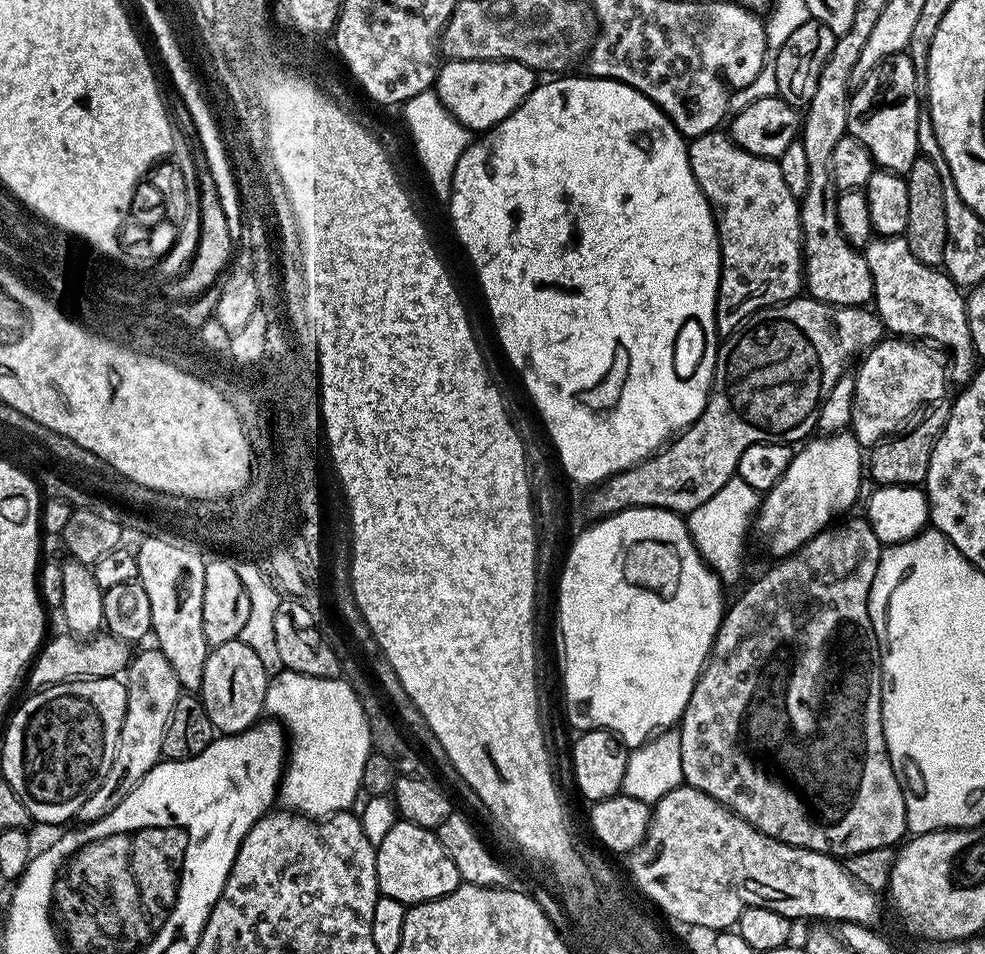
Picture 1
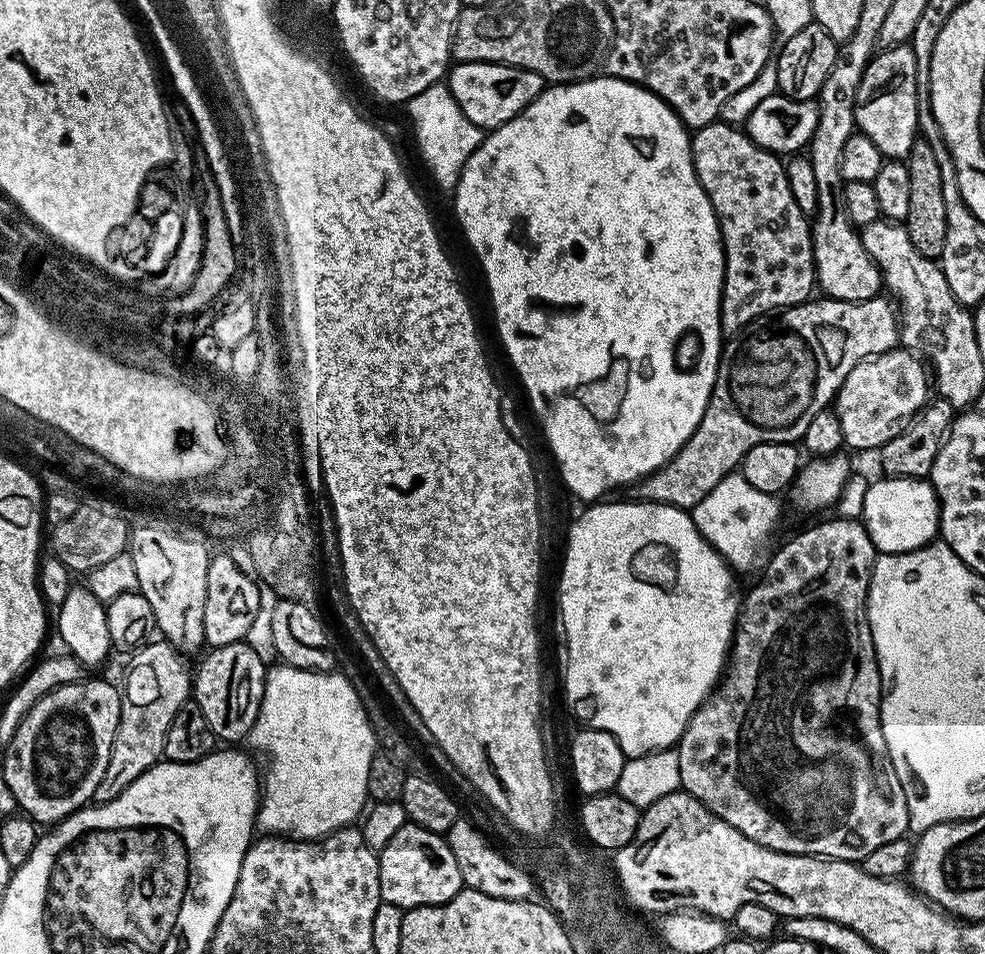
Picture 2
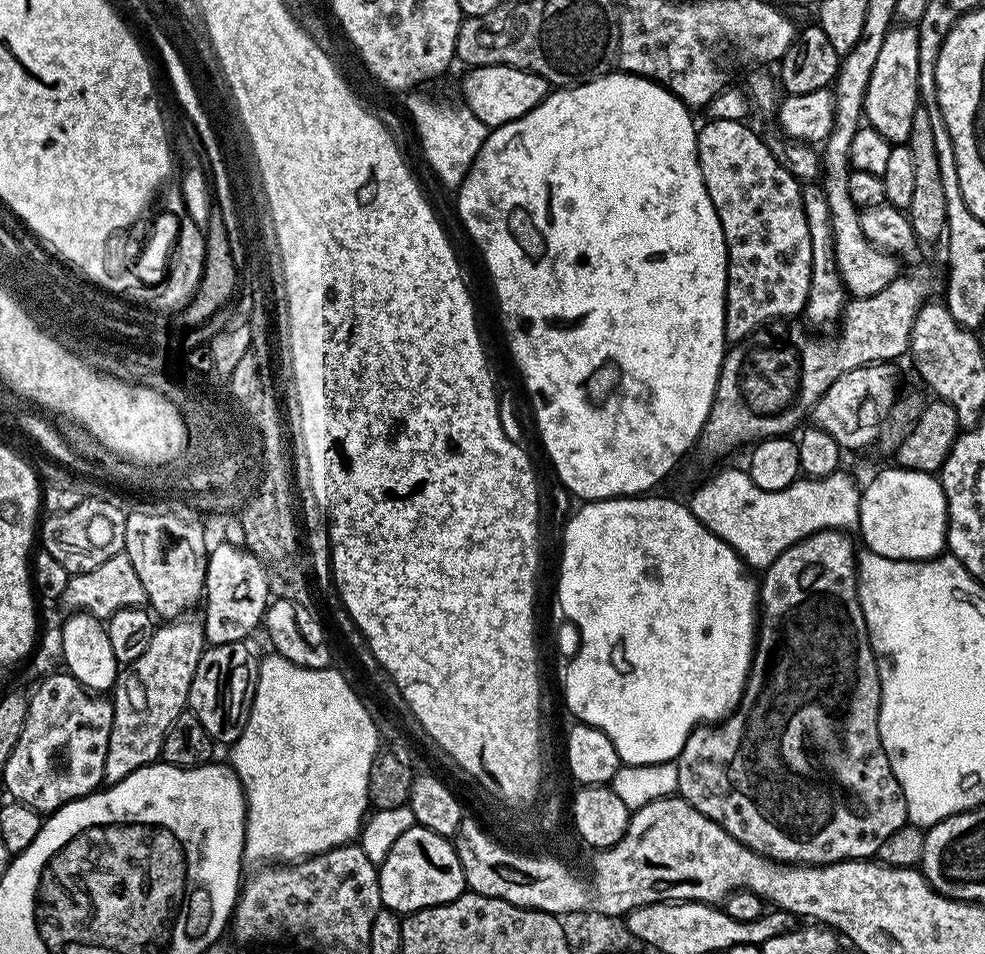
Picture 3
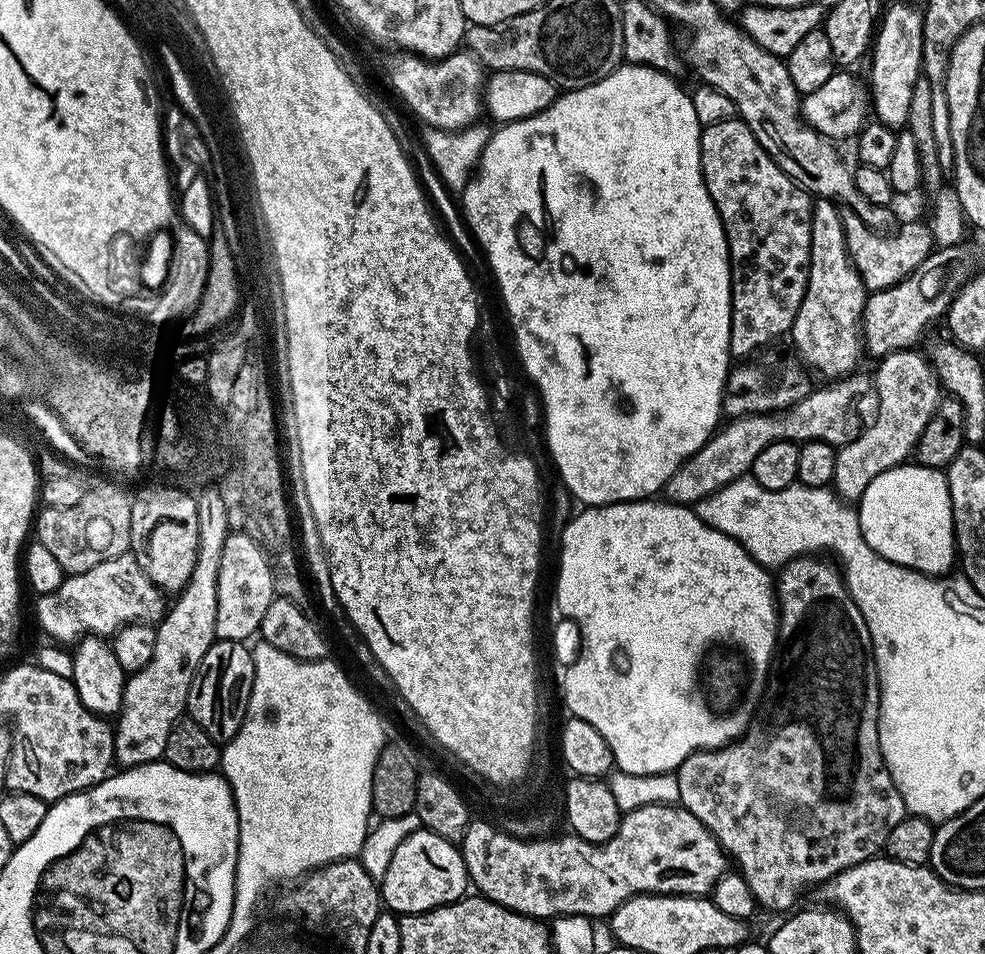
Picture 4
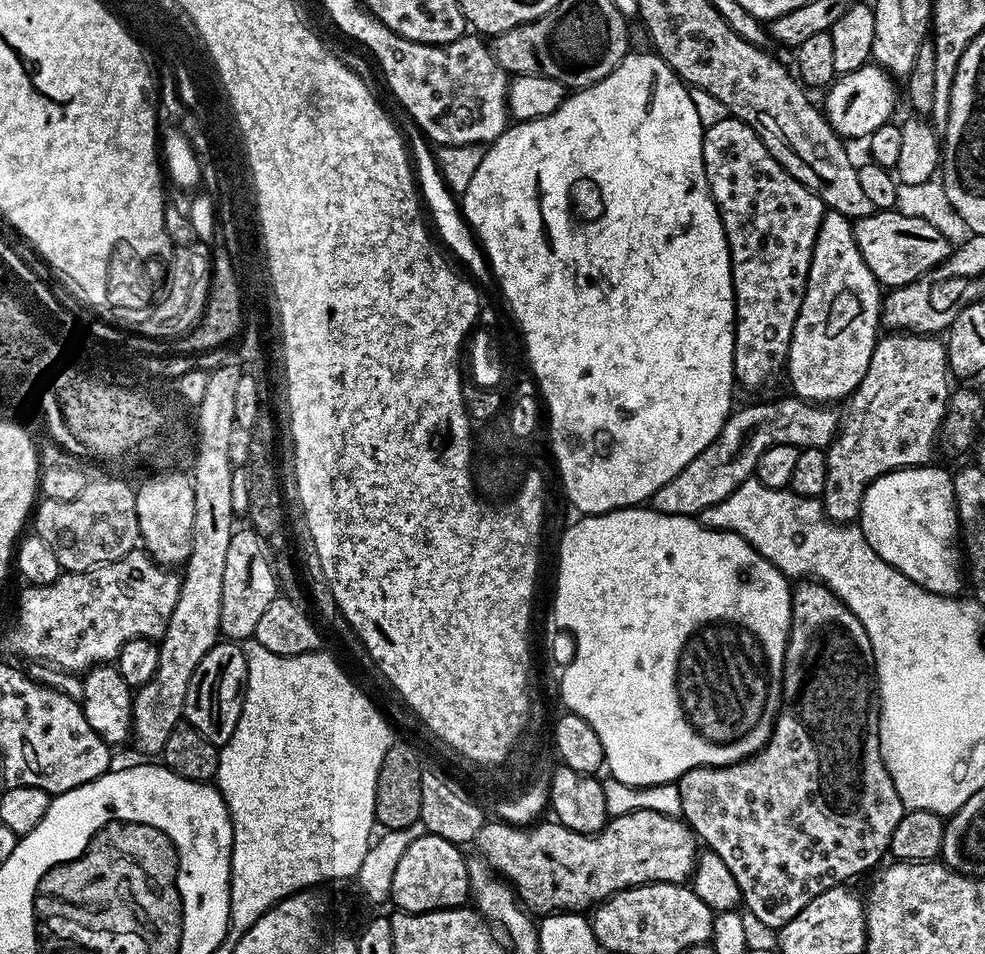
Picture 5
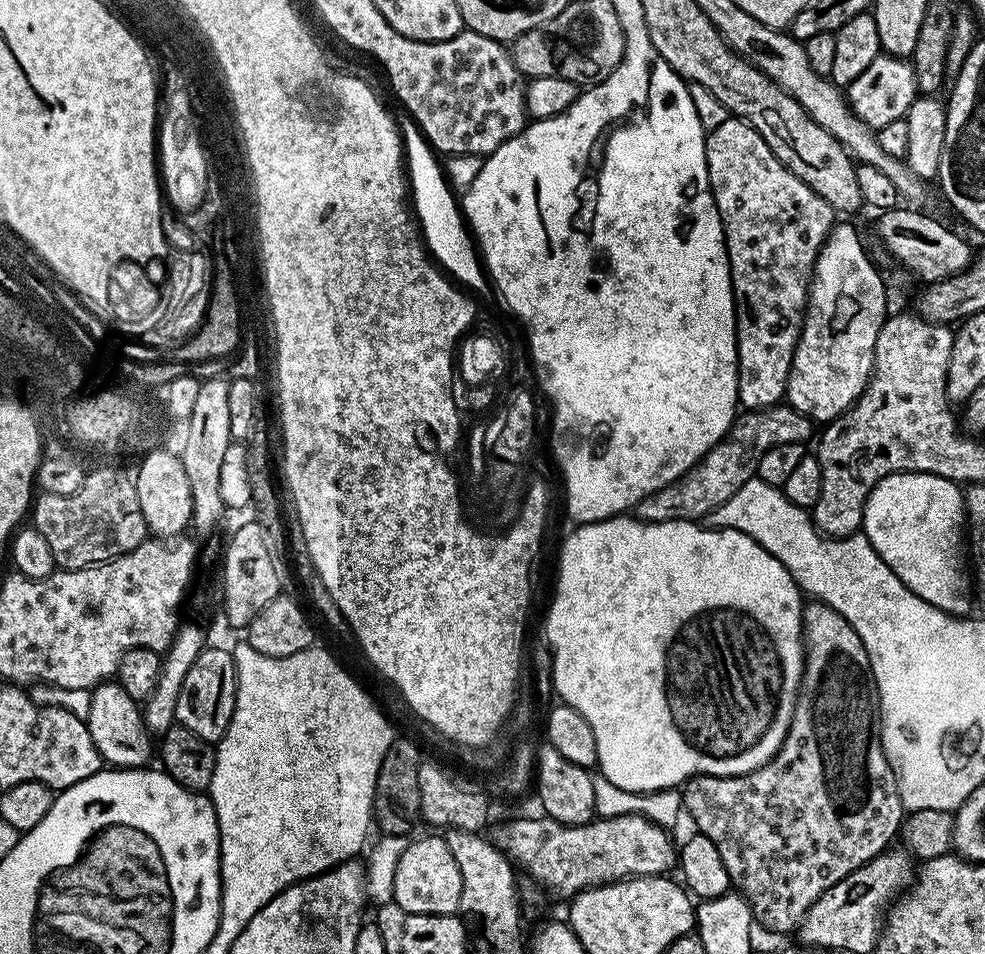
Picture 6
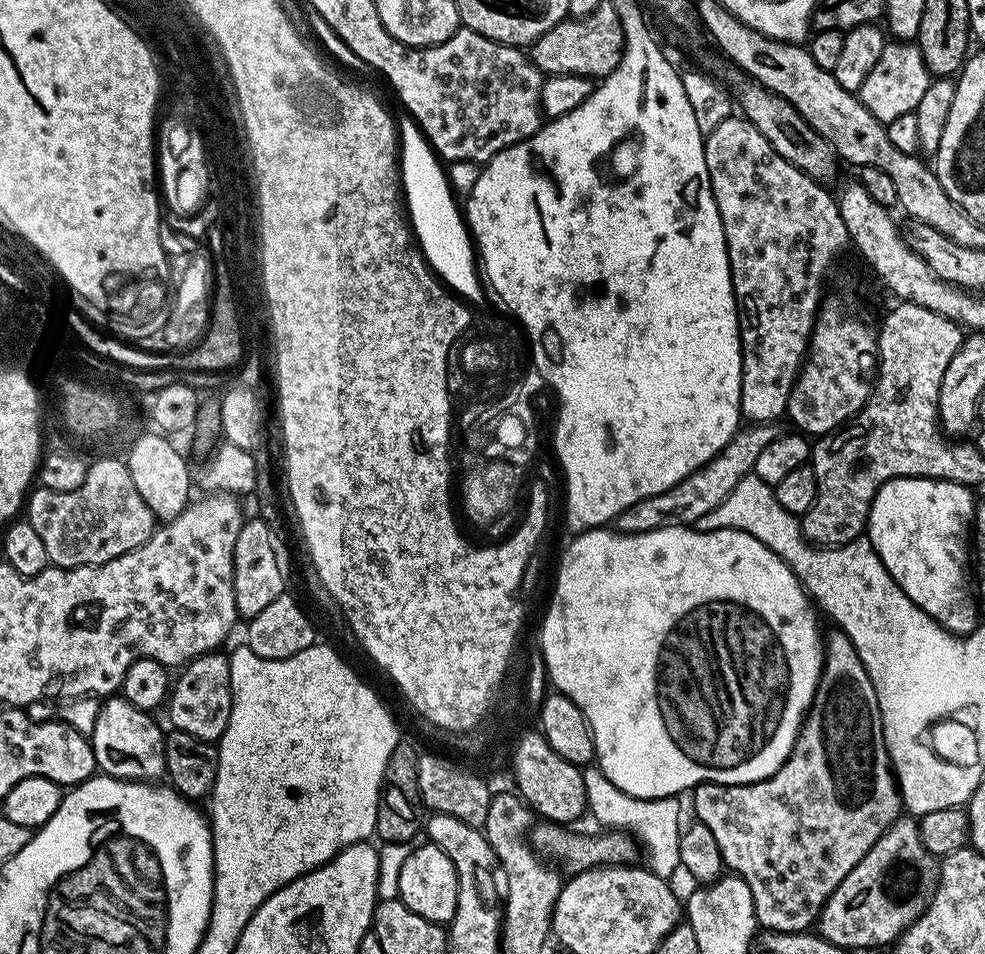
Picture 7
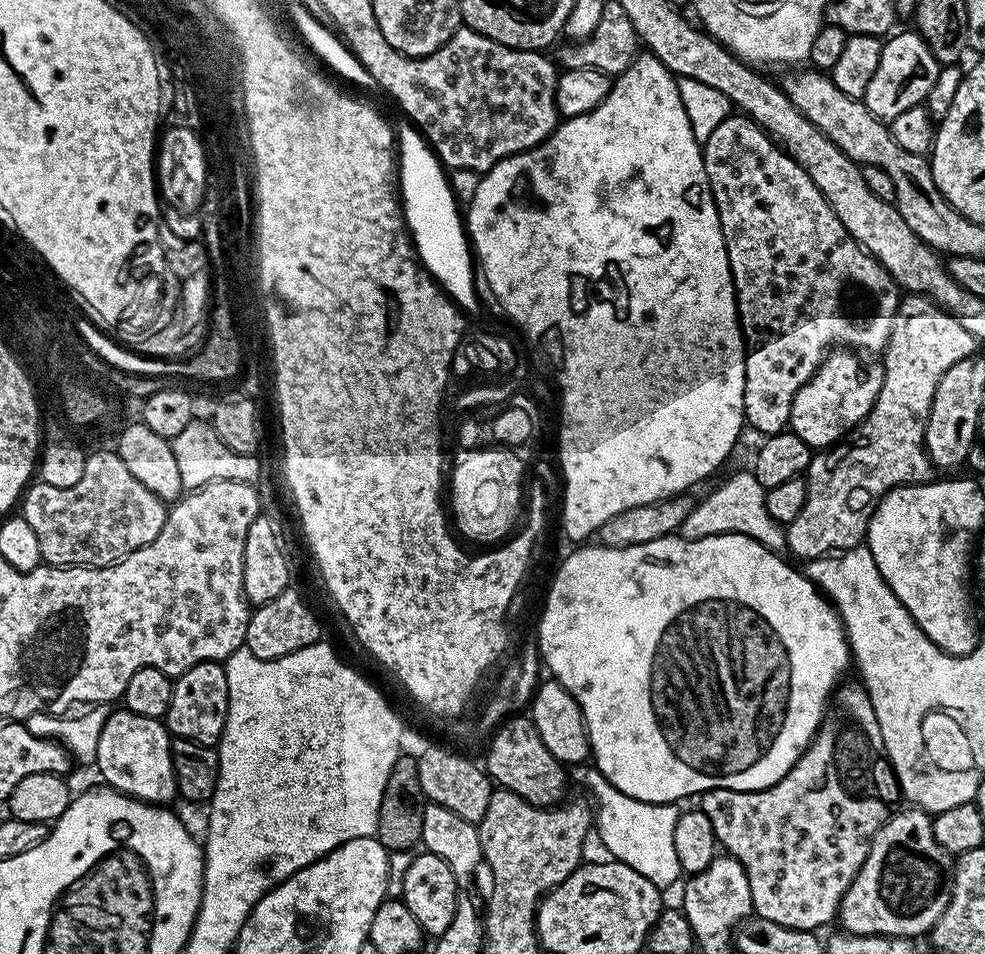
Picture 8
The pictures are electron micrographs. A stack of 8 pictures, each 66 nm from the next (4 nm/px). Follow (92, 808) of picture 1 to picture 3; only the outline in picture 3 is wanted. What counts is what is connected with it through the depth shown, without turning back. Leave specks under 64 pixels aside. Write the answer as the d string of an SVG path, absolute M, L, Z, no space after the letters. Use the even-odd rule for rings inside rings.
M177 618L164 622L153 631L148 639L146 650L134 663L127 665L116 678L116 687L110 696L112 705L112 725L110 726L110 742L106 750L106 766L104 767L103 783L105 785L122 782L134 770L145 768L147 764L155 764L161 759L160 751L166 738L166 730L188 708L190 682L194 678L194 670L198 670L198 662L202 658L206 641L204 626L199 619Z

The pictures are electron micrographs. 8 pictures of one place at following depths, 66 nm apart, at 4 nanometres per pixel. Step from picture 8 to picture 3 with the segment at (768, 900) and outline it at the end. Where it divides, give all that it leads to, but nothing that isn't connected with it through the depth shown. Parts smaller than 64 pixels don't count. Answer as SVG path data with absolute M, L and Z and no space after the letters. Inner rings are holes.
M844 530L814 532L806 539L796 541L794 546L782 550L782 554L778 554L778 558L774 558L774 562L769 568L763 569L762 576L764 576L764 581L761 579L758 584L759 620L758 635L756 637L756 653L752 655L752 672L748 676L747 686L744 687L744 697L740 700L740 704L731 716L719 721L715 726L695 728L690 734L690 738L686 738L686 746L682 746L679 756L674 761L678 770L678 786L676 792L680 797L686 802L690 802L690 806L694 806L694 810L698 810L698 814L706 814L706 818L718 822L718 826L722 826L722 830L726 830L726 834L730 834L735 840L742 842L742 846L746 846L750 850L757 852L765 860L774 860L782 864L837 864L843 860L866 860L875 857L879 853L882 842L886 842L886 838L890 838L890 834L897 832L906 823L908 818L904 795L898 786L898 778L894 778L894 770L890 770L890 762L886 758L886 750L882 746L882 738L878 730L878 718L880 717L880 675L876 669L878 661L872 652L872 644L868 641L868 627L864 621L862 606L858 598L858 590L856 589L858 548L852 545L852 540L848 536L851 535Z

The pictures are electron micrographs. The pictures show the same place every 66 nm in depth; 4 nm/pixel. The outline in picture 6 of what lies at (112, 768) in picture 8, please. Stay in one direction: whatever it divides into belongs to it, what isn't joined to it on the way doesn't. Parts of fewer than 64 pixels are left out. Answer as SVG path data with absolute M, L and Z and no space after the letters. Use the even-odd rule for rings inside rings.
M115 682L97 684L91 689L92 697L88 707L86 723L90 730L90 738L94 738L94 746L98 746L98 754L105 765L112 768L142 768L154 756L154 740L144 725L144 714L141 705L122 690Z

